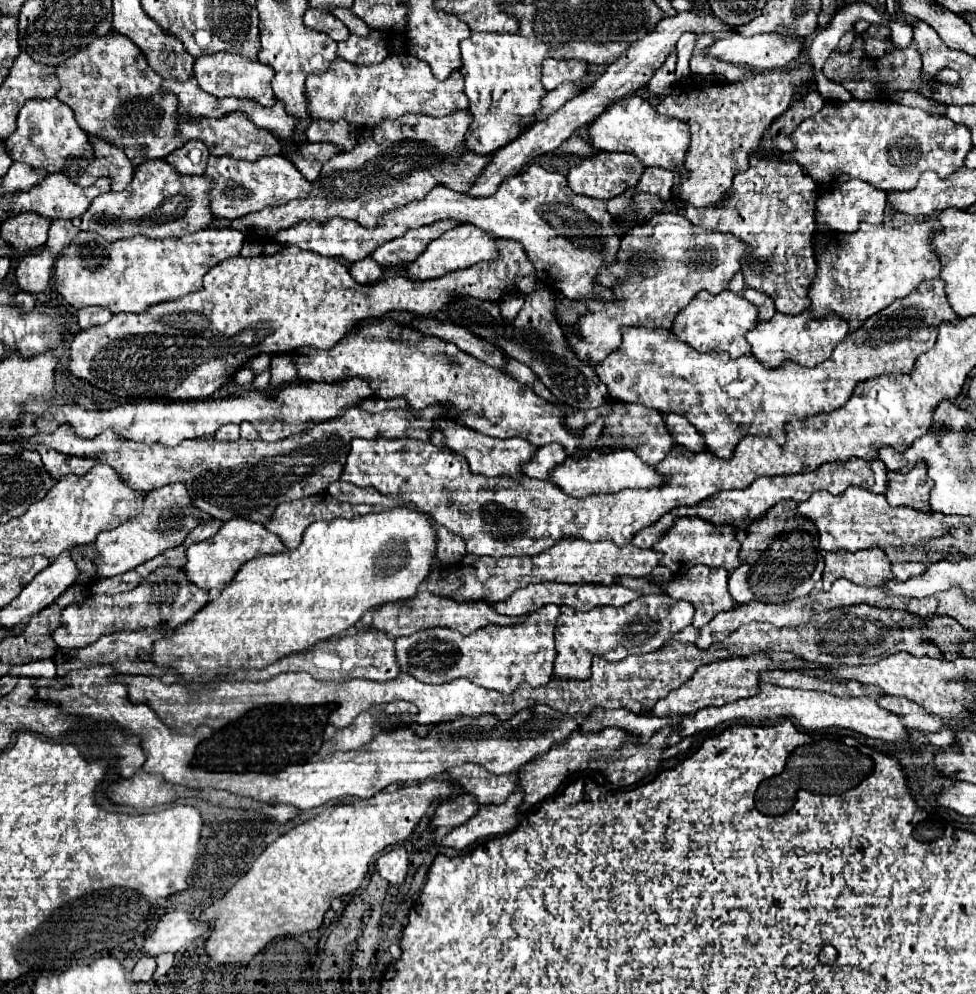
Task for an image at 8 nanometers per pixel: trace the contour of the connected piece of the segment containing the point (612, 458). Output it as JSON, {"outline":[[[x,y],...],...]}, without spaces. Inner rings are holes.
{"outline":[[[615,449],[611,453],[583,457],[577,461],[567,459],[563,461],[563,465],[559,465],[559,469],[555,469],[555,473],[551,475],[551,481],[571,497],[587,497],[595,493],[617,493],[621,489],[659,487],[665,483],[665,475],[659,473],[653,465],[643,463],[631,449]]]}

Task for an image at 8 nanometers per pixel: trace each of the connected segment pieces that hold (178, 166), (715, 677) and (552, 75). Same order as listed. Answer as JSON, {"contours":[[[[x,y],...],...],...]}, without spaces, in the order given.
{"contours":[[[[187,141],[183,147],[175,149],[165,161],[183,175],[201,175],[209,159],[209,149],[203,141]]],[[[755,653],[749,657],[731,657],[731,659],[715,661],[709,665],[701,665],[689,681],[685,681],[681,687],[671,691],[663,701],[659,701],[659,705],[647,709],[645,715],[659,715],[659,717],[665,717],[669,713],[687,715],[687,713],[695,713],[703,707],[709,707],[709,705],[721,707],[729,701],[735,701],[741,697],[751,697],[753,693],[759,691],[759,673],[763,669],[783,669],[783,667],[771,665],[771,661],[767,661],[767,657],[763,657],[763,653],[761,655]]],[[[545,59],[541,69],[543,69],[541,83],[547,91],[551,91],[551,89],[555,89],[555,85],[559,85],[563,81],[579,81],[587,73],[587,63]]]]}

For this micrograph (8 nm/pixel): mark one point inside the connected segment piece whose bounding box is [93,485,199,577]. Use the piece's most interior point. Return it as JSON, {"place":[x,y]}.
{"place":[164,521]}

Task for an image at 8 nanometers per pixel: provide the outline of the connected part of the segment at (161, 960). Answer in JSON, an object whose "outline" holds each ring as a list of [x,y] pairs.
{"outline":[[[161,953],[157,955],[157,971],[155,971],[155,977],[161,977],[165,975],[173,965],[173,953]]]}

